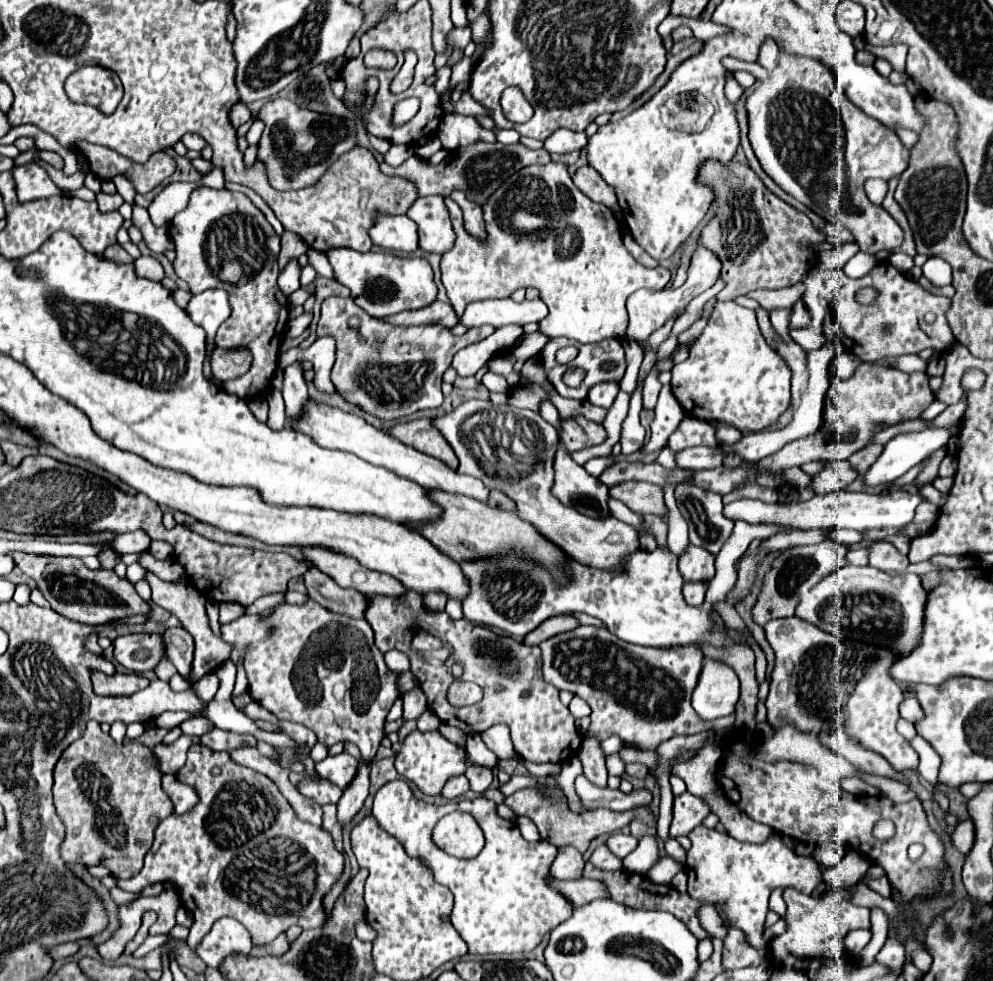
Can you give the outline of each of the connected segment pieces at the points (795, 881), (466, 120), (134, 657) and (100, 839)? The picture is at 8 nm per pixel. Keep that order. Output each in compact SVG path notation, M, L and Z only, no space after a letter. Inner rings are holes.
M703 824L697 826L689 840L693 842L687 852L685 874L687 874L687 894L695 900L705 900L707 904L723 904L727 918L735 928L745 934L749 946L765 950L763 922L767 916L767 902L775 888L795 888L803 894L811 894L817 884L821 884L819 864L811 856L799 856L787 848L779 834L771 834L763 844L739 842L729 834L709 830Z
M445 114L441 118L437 134L443 142L443 148L447 148L447 150L455 150L459 146L469 146L479 140L481 142L495 142L495 136L491 134L491 130L481 128L473 116Z
M125 634L113 640L113 656L131 672L147 672L163 656L163 638L159 634Z
M95 720L87 722L85 734L75 740L57 762L53 798L57 814L67 828L65 842L61 844L61 856L65 862L83 862L87 866L103 864L119 878L131 878L143 868L143 858L153 844L153 830L163 818L173 814L173 804L161 788L161 774L153 770L151 750L135 740L117 744Z

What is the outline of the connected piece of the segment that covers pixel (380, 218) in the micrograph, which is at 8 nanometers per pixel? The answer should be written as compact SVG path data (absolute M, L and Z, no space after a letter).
M379 212L369 230L375 246L395 252L415 252L419 248L417 224L407 216L391 216Z

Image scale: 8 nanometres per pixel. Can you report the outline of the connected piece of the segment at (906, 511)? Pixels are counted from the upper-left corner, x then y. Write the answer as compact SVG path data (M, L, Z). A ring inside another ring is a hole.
M839 490L831 492L825 496L813 496L811 500L797 502L797 504L781 504L773 502L767 504L763 500L735 500L725 506L723 514L729 520L745 520L749 524L775 524L775 526L785 526L793 530L813 530L813 528L851 528L851 530L871 530L871 528L899 528L905 526L913 520L915 508L921 502L917 494L897 490L897 492L887 492L887 494L869 494L869 492L849 492L849 490Z

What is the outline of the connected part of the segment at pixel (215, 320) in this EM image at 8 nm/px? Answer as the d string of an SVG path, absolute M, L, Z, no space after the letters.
M205 290L191 298L189 302L189 318L207 332L207 360L205 360L205 376L211 378L209 354L217 348L215 334L217 328L229 318L229 302L225 290Z

